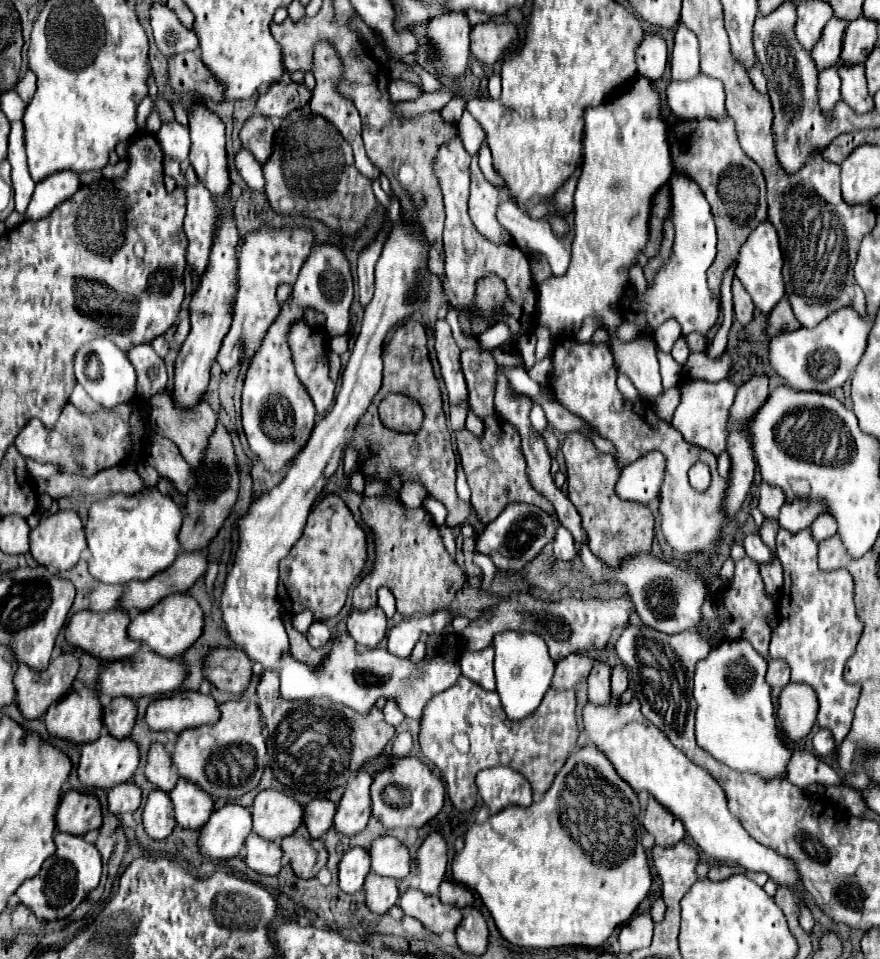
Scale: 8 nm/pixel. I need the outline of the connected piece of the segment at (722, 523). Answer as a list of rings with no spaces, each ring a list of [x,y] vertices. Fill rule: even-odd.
[[[570,334],[562,338],[558,336],[556,340],[560,342],[552,350],[552,372],[548,382],[554,392],[554,398],[574,416],[590,424],[602,438],[614,444],[614,458],[620,470],[652,450],[664,454],[666,470],[662,488],[658,492],[660,530],[664,534],[664,540],[670,548],[682,554],[702,552],[712,560],[718,554],[718,542],[722,530],[728,524],[728,516],[724,512],[726,480],[718,476],[716,456],[702,448],[692,448],[692,444],[686,444],[680,432],[676,432],[668,422],[660,420],[654,412],[654,406],[650,406],[648,402],[632,402],[620,394],[620,390],[616,388],[616,364],[606,342],[578,342]],[[696,462],[706,462],[710,466],[712,484],[706,492],[696,492],[688,482],[688,470]]]

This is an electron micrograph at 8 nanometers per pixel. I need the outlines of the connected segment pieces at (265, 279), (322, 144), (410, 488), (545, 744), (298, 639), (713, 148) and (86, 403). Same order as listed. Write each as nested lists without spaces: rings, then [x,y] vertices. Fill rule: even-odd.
[[[260,228],[258,232],[246,236],[244,244],[238,248],[238,294],[236,294],[236,312],[232,320],[232,328],[222,340],[222,348],[216,356],[216,362],[224,372],[232,370],[244,358],[252,358],[258,350],[266,330],[280,314],[280,306],[276,302],[276,286],[282,282],[294,284],[296,274],[300,272],[304,260],[312,248],[312,232],[304,228],[296,230],[268,230]]]
[[[294,110],[282,120],[274,152],[264,164],[264,178],[266,196],[276,214],[314,218],[330,230],[340,228],[350,238],[358,236],[356,232],[366,226],[378,204],[372,182],[354,166],[350,144],[322,116],[304,114],[302,110]]]
[[[405,482],[400,489],[400,499],[409,508],[418,508],[423,505],[427,497],[425,488],[418,482]]]
[[[460,676],[458,684],[452,686],[450,690],[432,696],[432,700],[428,700],[422,718],[420,718],[420,734],[418,734],[418,742],[420,742],[420,750],[422,756],[434,764],[440,772],[442,778],[446,782],[446,792],[452,800],[452,804],[466,812],[472,810],[476,804],[476,796],[478,796],[478,788],[476,788],[476,774],[484,768],[492,768],[492,766],[512,766],[512,770],[520,772],[522,776],[528,778],[528,782],[532,784],[536,794],[544,794],[558,768],[566,762],[570,750],[576,744],[578,738],[578,726],[576,726],[576,716],[574,716],[574,708],[576,708],[576,698],[574,698],[574,690],[548,690],[542,704],[524,720],[510,720],[500,704],[500,696],[496,692],[486,692],[484,688],[480,688],[478,684],[474,684],[472,680]]]
[[[284,614],[284,624],[286,624],[286,632],[288,632],[288,638],[290,638],[290,652],[292,652],[292,658],[308,664],[308,666],[318,666],[324,656],[332,650],[332,642],[328,642],[324,648],[312,648],[306,640],[304,634],[296,632],[292,628],[292,622],[290,622],[290,614]]]
[[[724,116],[722,120],[676,122],[668,130],[668,140],[674,170],[690,176],[700,186],[712,208],[718,230],[718,254],[708,268],[708,286],[716,296],[720,296],[724,270],[738,258],[738,250],[746,242],[750,232],[766,220],[766,182],[758,164],[742,152],[730,116]]]
[[[80,384],[74,386],[70,398],[68,398],[76,408],[80,408],[82,412],[96,412],[96,410],[102,410],[94,400],[90,400],[90,396],[80,388]]]

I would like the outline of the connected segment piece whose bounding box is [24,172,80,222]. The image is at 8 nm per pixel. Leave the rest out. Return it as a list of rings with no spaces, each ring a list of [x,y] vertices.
[[[56,172],[36,184],[32,200],[24,212],[26,220],[40,220],[48,216],[58,204],[68,200],[80,188],[80,180],[74,172]]]

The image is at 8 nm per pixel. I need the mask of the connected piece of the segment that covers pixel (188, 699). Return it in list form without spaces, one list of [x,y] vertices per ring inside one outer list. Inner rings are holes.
[[[184,690],[166,698],[156,698],[144,714],[144,722],[154,732],[182,732],[202,724],[214,724],[220,718],[212,696],[196,690]]]

